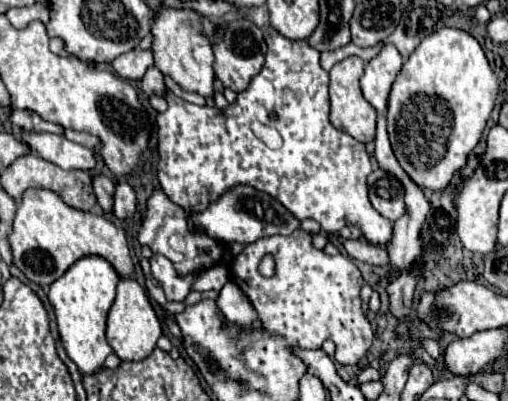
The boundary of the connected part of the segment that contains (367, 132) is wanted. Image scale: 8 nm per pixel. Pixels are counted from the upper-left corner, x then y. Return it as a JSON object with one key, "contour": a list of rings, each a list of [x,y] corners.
{"contour":[[[356,55],[342,59],[330,69],[330,103],[332,103],[330,123],[340,131],[350,133],[354,139],[368,143],[368,141],[374,141],[374,135],[376,135],[376,111],[362,97],[362,91],[358,85],[362,71],[364,71],[364,61]]]}

